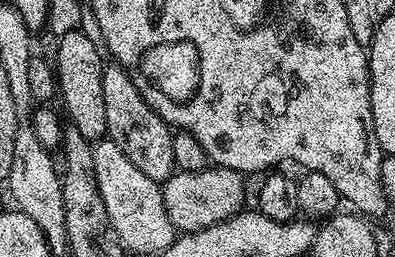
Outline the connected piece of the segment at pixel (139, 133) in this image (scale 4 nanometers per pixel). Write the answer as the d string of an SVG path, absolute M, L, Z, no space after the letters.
M107 64L103 68L101 88L105 95L105 120L107 121L107 138L129 156L145 176L154 182L164 183L176 173L173 158L172 127L160 114L153 112L151 105L141 96L137 84L133 84L131 73L124 66Z

